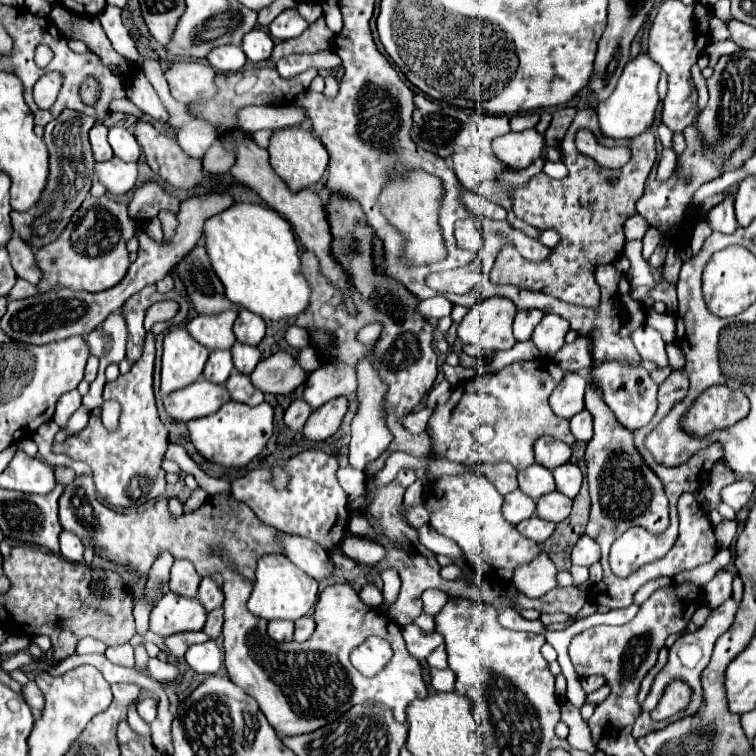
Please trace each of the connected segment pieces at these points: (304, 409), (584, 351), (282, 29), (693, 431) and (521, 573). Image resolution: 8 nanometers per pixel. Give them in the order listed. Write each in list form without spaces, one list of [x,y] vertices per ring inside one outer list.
[[[295,400],[295,402],[291,402],[291,406],[287,408],[283,420],[285,420],[285,424],[287,424],[289,430],[301,432],[303,426],[307,424],[309,416],[311,416],[311,408],[309,408],[303,400]]]
[[[577,338],[571,344],[565,344],[557,356],[553,356],[557,360],[557,364],[561,364],[561,368],[565,372],[581,372],[585,368],[589,368],[589,364],[593,364],[593,352],[591,352],[591,338]]]
[[[289,8],[289,10],[283,10],[267,28],[269,28],[269,34],[273,38],[277,38],[277,40],[289,40],[289,38],[301,36],[309,28],[309,24],[297,12],[297,8]]]
[[[713,386],[695,398],[683,418],[687,434],[705,438],[721,428],[729,428],[749,414],[749,400],[743,392]]]
[[[541,550],[539,556],[535,556],[531,562],[515,568],[513,582],[515,586],[529,598],[539,598],[547,594],[551,588],[555,588],[555,574],[557,568],[551,564],[549,556]]]

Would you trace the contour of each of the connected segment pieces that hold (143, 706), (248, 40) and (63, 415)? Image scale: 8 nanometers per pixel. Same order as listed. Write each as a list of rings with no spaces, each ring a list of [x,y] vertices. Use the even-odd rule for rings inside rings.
[[[145,698],[137,704],[137,712],[147,724],[151,724],[155,720],[155,714],[157,714],[157,702],[153,698]]]
[[[253,28],[251,32],[247,32],[243,36],[243,44],[241,44],[247,60],[253,62],[253,64],[267,60],[271,56],[271,52],[273,52],[273,46],[275,44],[273,44],[271,36],[263,28]]]
[[[71,390],[69,394],[63,394],[57,402],[57,408],[55,408],[55,414],[53,414],[53,422],[59,426],[59,428],[65,428],[69,418],[73,416],[73,412],[81,406],[81,394],[77,390]]]

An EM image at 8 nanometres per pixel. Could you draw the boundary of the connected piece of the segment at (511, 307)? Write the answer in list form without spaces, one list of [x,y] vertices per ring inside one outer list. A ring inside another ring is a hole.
[[[493,296],[473,306],[471,312],[461,320],[457,334],[463,342],[475,344],[485,352],[509,350],[515,344],[511,326],[517,308],[511,300]]]

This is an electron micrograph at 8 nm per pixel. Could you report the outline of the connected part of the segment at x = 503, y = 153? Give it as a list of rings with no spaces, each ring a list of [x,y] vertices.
[[[535,128],[523,132],[509,132],[501,138],[493,140],[493,152],[499,160],[511,168],[525,168],[533,160],[543,156],[545,140]]]

